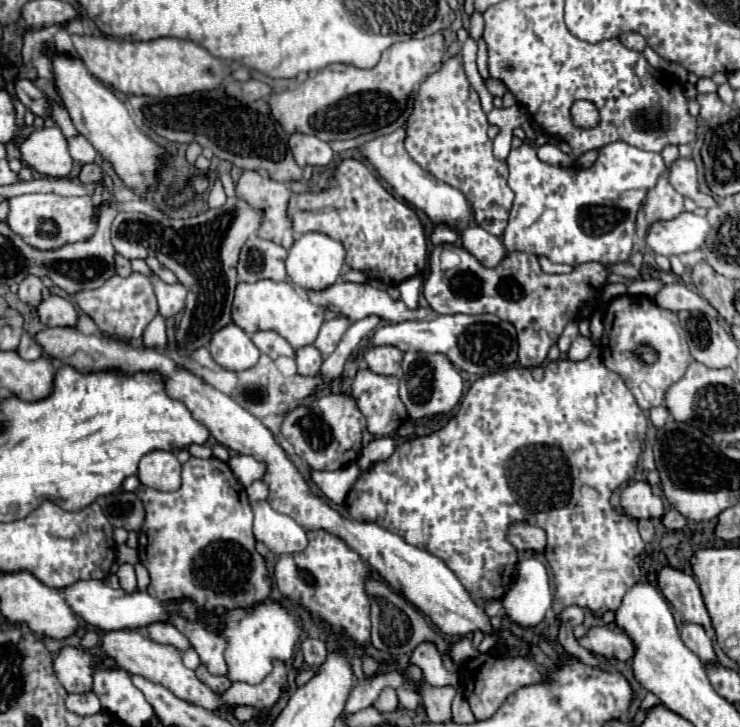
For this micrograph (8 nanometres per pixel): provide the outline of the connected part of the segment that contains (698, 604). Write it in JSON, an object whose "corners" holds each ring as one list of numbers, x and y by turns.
{"corners":[[664,567,658,575,658,585,670,605,684,615,684,621,710,627,710,615,692,575,686,575,674,567]]}

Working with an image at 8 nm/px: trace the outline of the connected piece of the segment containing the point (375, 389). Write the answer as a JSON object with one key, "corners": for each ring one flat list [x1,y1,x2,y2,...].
{"corners":[[358,369,352,383,352,395,358,401,358,409,366,417,368,431,372,435,394,433,408,417,404,403,398,397,398,379,372,373,370,369]]}

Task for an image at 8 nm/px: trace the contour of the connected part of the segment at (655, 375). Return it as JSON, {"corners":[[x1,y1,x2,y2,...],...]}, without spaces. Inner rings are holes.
{"corners":[[622,295,616,297,614,301,610,301,606,313,604,313,604,335,602,335,602,361,604,365,618,373,626,387,632,391,632,395,636,397,640,409,650,411,658,405,664,403,664,395,670,389,670,385,674,385,678,379,682,379,688,363,690,363,690,351,688,346,687,332,680,327,680,322,676,313,658,307,650,297,636,297,636,295],[644,347,650,347,656,355,656,359,652,363,648,363,648,351,642,351]]}

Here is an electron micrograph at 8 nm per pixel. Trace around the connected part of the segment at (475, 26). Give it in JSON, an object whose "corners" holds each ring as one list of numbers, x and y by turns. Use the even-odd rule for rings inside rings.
{"corners":[[474,11,474,13,472,13,468,31,470,31,470,37,472,37,472,39,480,39,480,37,482,37,482,33,484,33,484,19,482,19,482,13,480,13,480,11]]}

